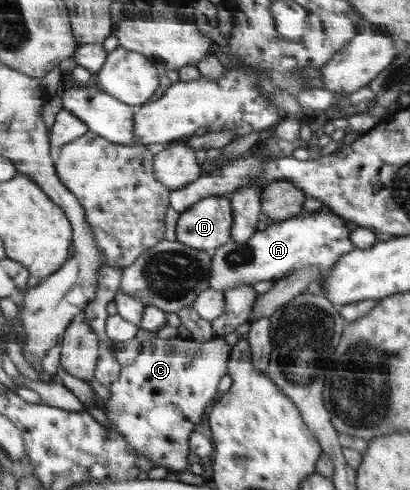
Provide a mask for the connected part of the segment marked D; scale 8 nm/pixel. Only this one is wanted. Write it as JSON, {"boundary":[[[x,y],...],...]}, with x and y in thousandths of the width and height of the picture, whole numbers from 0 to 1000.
{"boundary":[[[561,400],[500,402],[434,443],[429,490],[520,518],[566,484],[568,424]]]}

